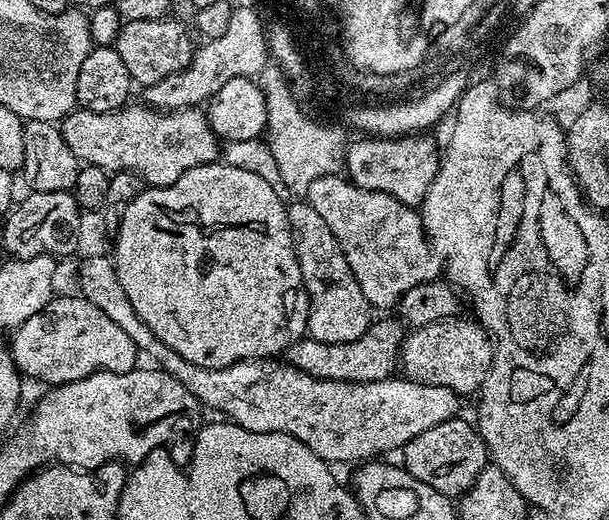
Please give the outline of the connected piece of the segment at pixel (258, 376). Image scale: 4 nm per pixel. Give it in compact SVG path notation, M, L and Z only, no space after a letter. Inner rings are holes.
M128 294L122 296L120 302L120 316L112 318L112 322L116 322L116 326L120 326L120 330L124 330L124 334L128 334L128 338L132 338L132 342L138 347L139 353L143 357L151 356L153 363L157 365L161 371L167 372L172 378L176 378L182 385L190 391L195 401L199 405L207 404L210 408L215 408L218 414L229 418L233 423L243 424L248 430L253 432L283 432L292 438L296 438L300 442L304 442L304 446L308 446L308 450L312 450L322 460L327 462L335 462L334 460L354 460L353 462L365 462L371 458L381 457L381 452L390 452L401 449L402 445L409 442L412 438L416 438L416 434L424 434L424 430L432 430L432 426L440 426L440 422L448 422L455 419L459 415L458 400L459 393L453 392L451 388L445 388L439 384L422 384L419 380L411 380L409 378L391 378L388 380L377 380L376 382L352 382L351 380L325 380L324 378L316 378L309 376L307 372L301 372L300 369L294 367L293 364L285 362L275 362L273 359L266 358L260 360L237 360L234 364L229 364L223 368L205 368L204 366L196 366L192 362L188 362L184 358L180 358L180 354L176 354L176 350L172 350L164 342L160 342L160 338L156 338L152 334L152 330L140 318L140 314L136 314L136 310L132 306L132 302L128 302Z

